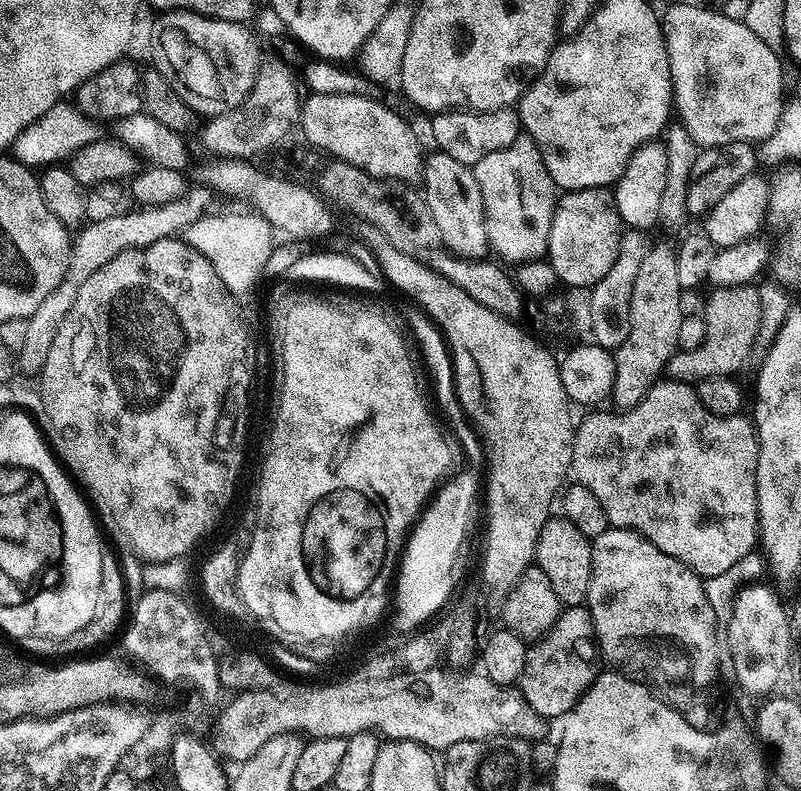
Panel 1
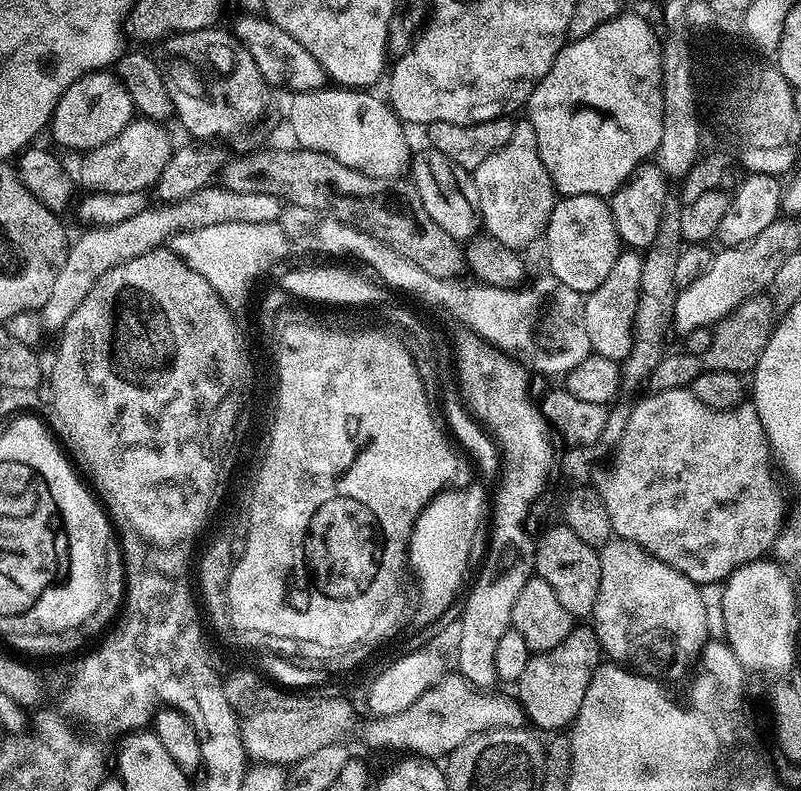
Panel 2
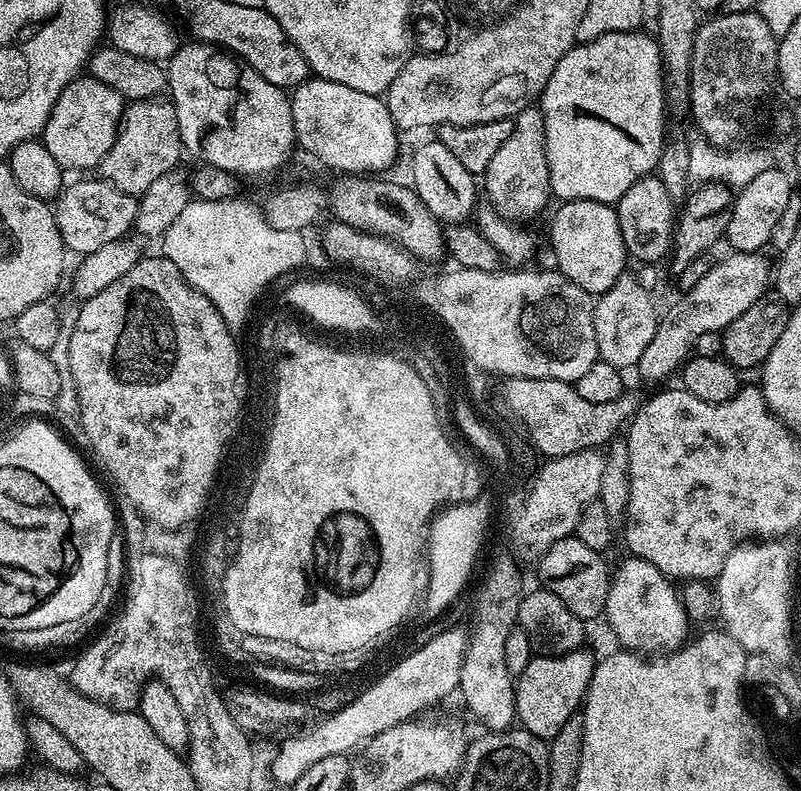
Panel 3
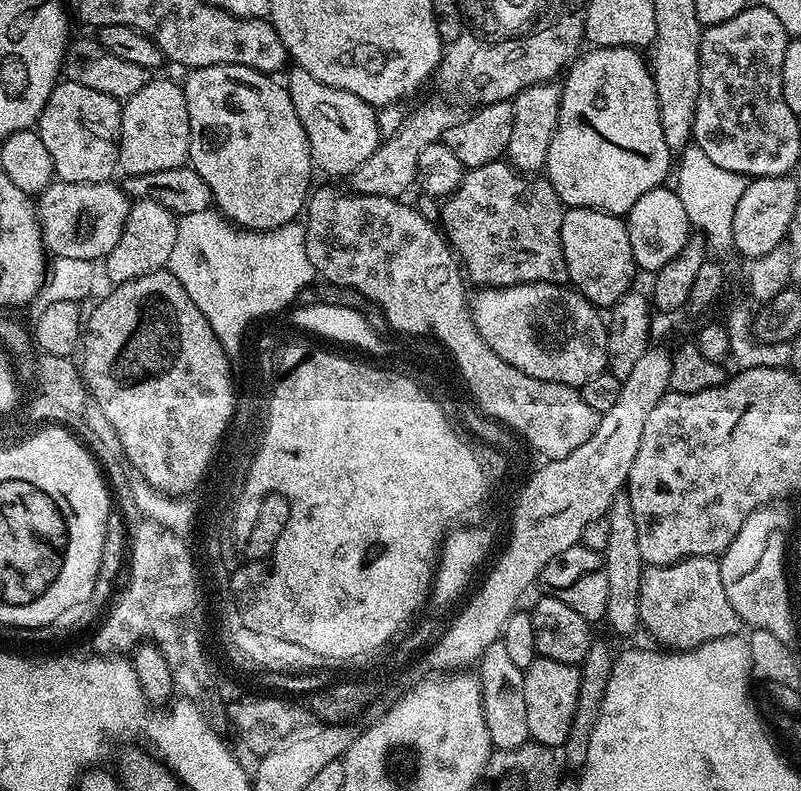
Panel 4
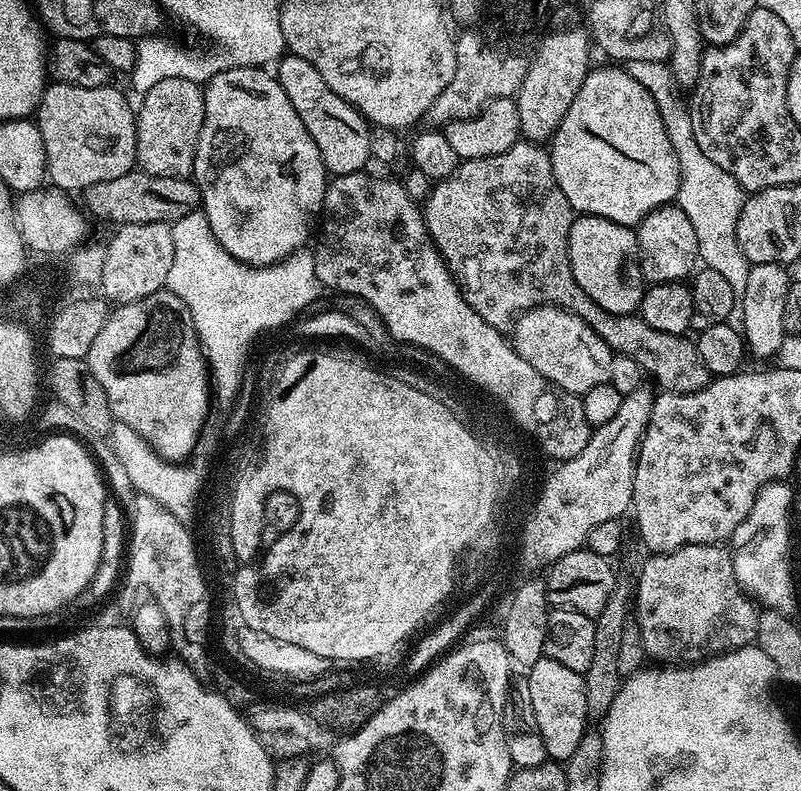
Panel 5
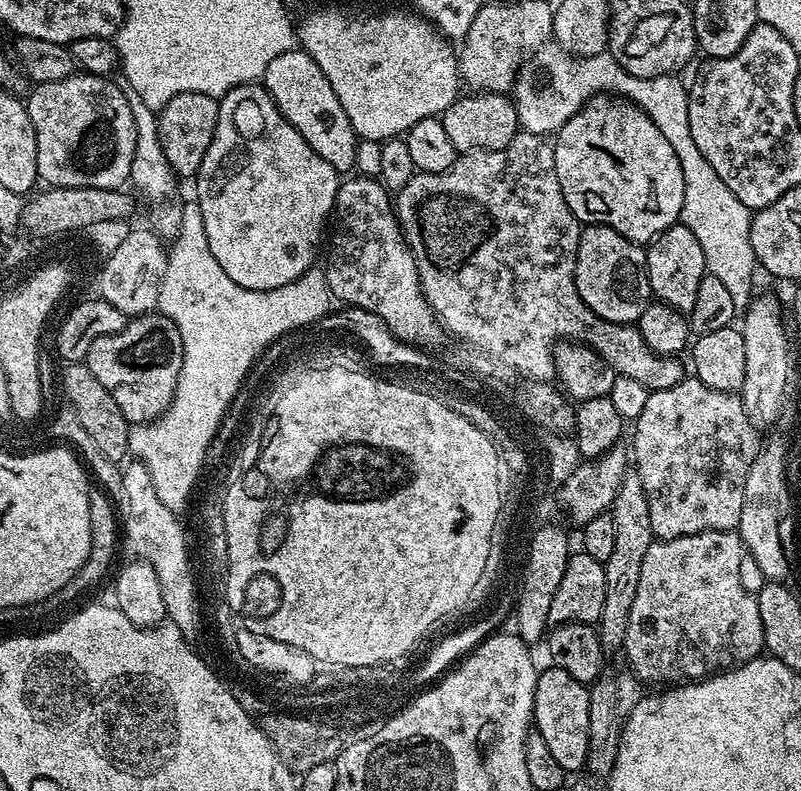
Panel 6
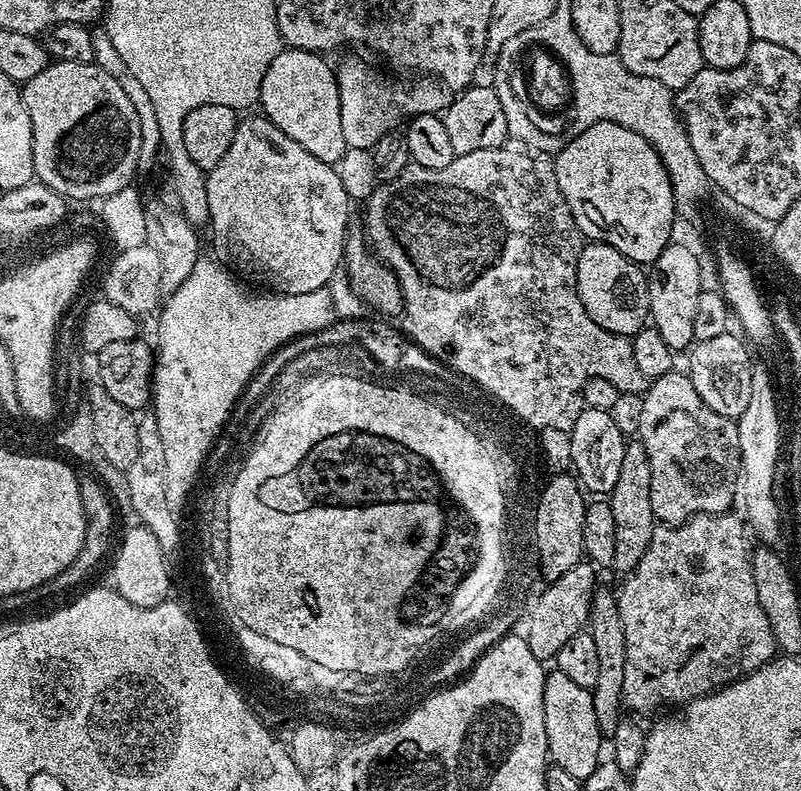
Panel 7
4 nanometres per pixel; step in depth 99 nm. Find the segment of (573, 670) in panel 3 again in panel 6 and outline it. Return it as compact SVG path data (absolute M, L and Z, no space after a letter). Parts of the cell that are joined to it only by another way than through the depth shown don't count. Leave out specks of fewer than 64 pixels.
M548 666L548 669L541 671L536 677L536 689L534 690L534 710L532 711L535 731L542 734L546 746L550 749L550 754L558 766L564 768L565 773L581 771L588 757L588 747L590 746L590 702L588 701L588 688L578 678L570 678L566 670L555 666Z

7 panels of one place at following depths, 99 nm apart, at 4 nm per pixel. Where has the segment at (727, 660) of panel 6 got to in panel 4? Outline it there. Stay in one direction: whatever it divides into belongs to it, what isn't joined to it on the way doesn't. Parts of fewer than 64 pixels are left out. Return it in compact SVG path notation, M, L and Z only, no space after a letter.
M692 556L689 560L680 560L676 564L645 567L640 587L640 623L643 631L648 631L660 643L657 645L674 652L688 652L711 640L735 636L742 628L740 615L736 613L734 606L730 606L730 598L726 598L720 561L715 556Z

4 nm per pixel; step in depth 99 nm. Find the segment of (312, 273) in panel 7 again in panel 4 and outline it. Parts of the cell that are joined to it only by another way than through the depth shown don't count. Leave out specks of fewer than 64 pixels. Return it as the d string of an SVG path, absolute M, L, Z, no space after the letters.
M237 64L193 68L185 76L182 87L190 114L188 164L210 186L220 215L237 228L253 232L293 223L305 211L314 165L306 130L298 122L287 87Z

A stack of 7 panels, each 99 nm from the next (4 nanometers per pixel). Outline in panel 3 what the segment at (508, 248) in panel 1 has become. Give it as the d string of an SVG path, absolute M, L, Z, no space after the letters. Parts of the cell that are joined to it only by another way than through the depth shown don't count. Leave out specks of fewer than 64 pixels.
M539 107L522 109L512 120L512 133L494 153L490 166L482 173L482 188L488 191L491 207L513 222L532 222L552 196L544 145L544 119Z

